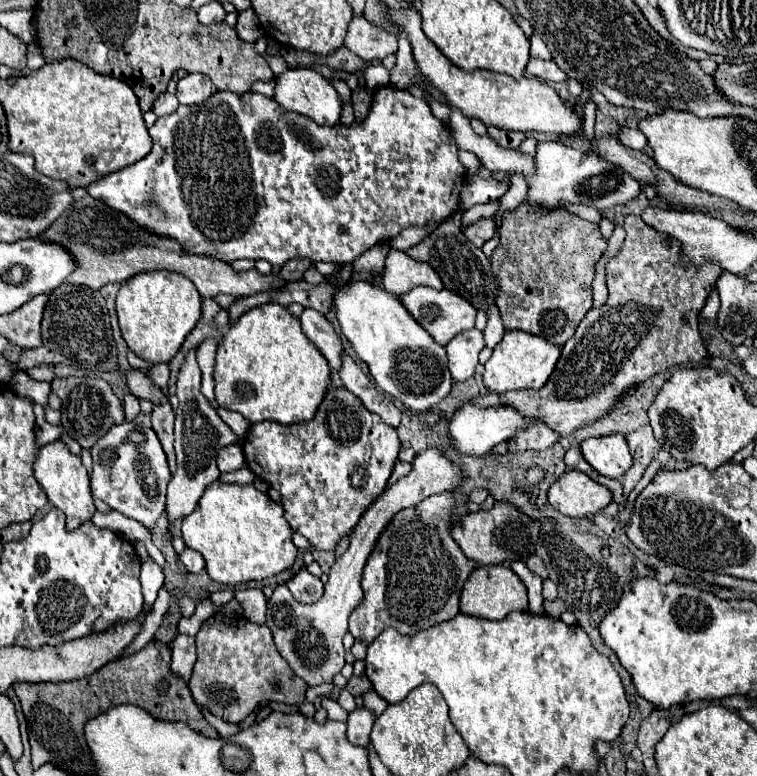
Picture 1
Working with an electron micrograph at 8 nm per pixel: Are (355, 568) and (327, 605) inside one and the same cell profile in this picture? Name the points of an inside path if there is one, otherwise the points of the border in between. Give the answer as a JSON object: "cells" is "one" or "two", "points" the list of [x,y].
{"cells":"one","points":[[339,595],[331,608]]}

